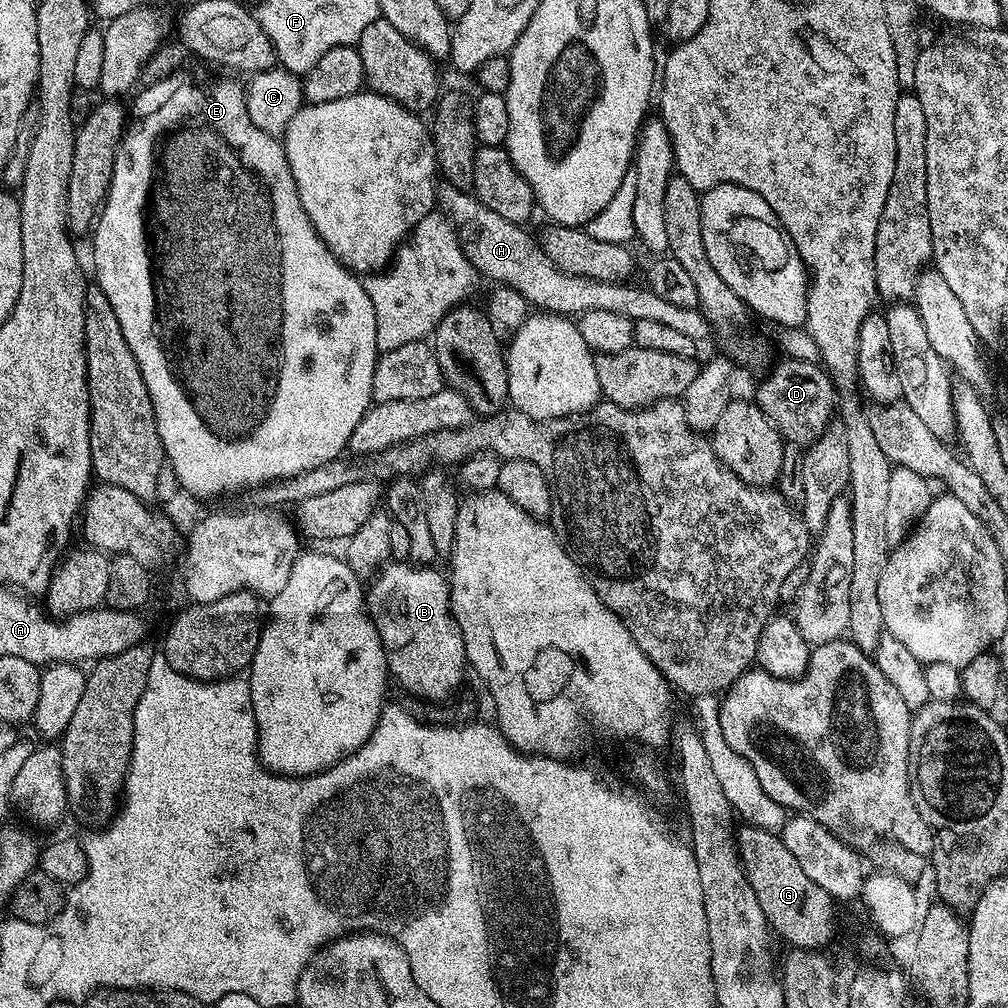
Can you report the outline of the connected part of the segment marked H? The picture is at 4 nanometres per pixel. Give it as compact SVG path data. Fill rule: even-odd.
M447 182L437 183L436 208L455 230L464 247L465 258L476 268L481 277L496 280L497 285L518 290L528 299L529 305L538 307L548 314L579 314L590 310L610 310L630 318L633 322L659 322L670 326L681 334L686 334L697 349L704 350L708 339L714 335L712 323L704 317L699 308L682 310L682 306L673 306L658 298L646 286L635 288L632 282L613 282L610 280L587 280L584 276L572 276L563 272L554 262L546 258L541 249L524 233L525 229L514 222L506 222L499 214L494 214L482 201L473 199L468 204L469 193L463 188L455 188Z

